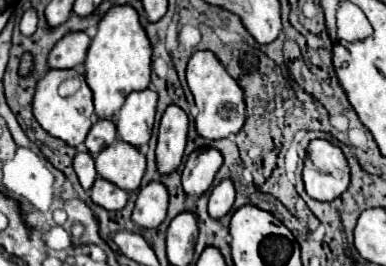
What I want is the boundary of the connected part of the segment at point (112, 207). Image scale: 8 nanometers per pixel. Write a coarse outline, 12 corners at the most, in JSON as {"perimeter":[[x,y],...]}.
{"perimeter":[[99,177],[91,187],[93,203],[117,211],[129,193]]}

